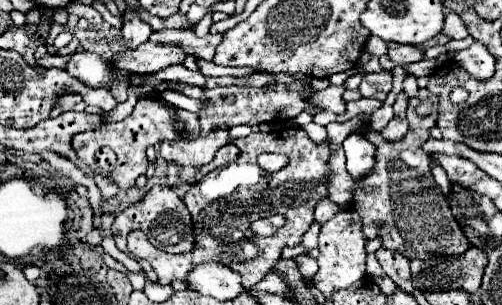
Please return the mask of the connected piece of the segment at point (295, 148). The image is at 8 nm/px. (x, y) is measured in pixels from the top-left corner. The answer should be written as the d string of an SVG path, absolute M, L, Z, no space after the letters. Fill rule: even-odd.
M290 127L282 129L280 133L252 131L248 137L236 139L234 143L250 143L250 149L246 149L248 153L242 153L238 161L204 175L202 181L190 185L182 199L194 221L192 251L178 255L166 253L150 245L146 235L138 229L128 235L128 253L134 259L146 259L156 271L160 285L186 281L188 273L196 265L220 263L236 271L242 277L242 287L250 289L264 277L268 269L278 263L282 247L300 243L302 235L314 221L312 215L316 203L328 197L328 159L332 155L330 139L314 143L300 127ZM266 151L284 153L288 155L290 163L276 173L266 173L256 163L256 157ZM268 213L282 213L286 217L286 225L280 229L280 233L272 237L256 237L248 227L242 227L242 223L266 217Z

